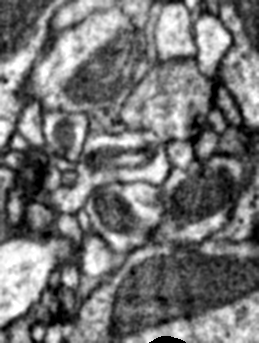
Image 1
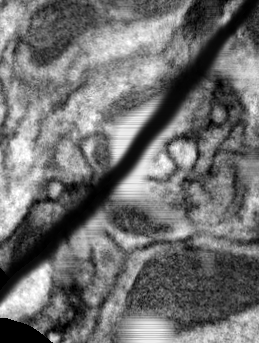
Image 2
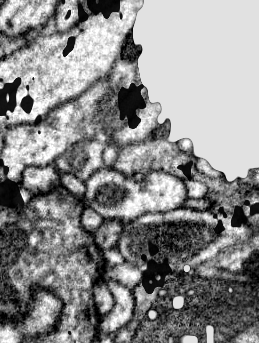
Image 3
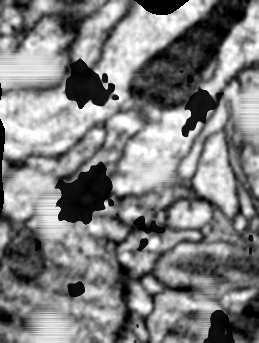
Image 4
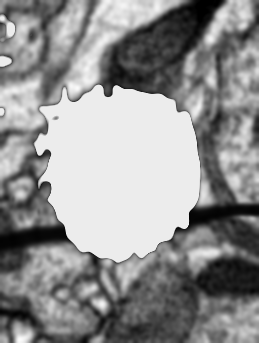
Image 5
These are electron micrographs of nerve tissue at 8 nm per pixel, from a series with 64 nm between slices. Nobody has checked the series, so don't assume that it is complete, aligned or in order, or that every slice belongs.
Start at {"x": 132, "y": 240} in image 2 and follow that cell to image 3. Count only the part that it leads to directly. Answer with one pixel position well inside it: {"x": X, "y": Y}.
{"x": 176, "y": 242}

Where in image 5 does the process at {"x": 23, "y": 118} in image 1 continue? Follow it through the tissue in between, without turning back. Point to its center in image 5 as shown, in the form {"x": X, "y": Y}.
{"x": 21, "y": 189}

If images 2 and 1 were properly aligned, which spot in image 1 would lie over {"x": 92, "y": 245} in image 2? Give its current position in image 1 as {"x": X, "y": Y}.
{"x": 84, "y": 245}

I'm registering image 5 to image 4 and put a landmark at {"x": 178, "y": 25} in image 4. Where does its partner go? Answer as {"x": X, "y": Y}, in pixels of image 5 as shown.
{"x": 162, "y": 7}

